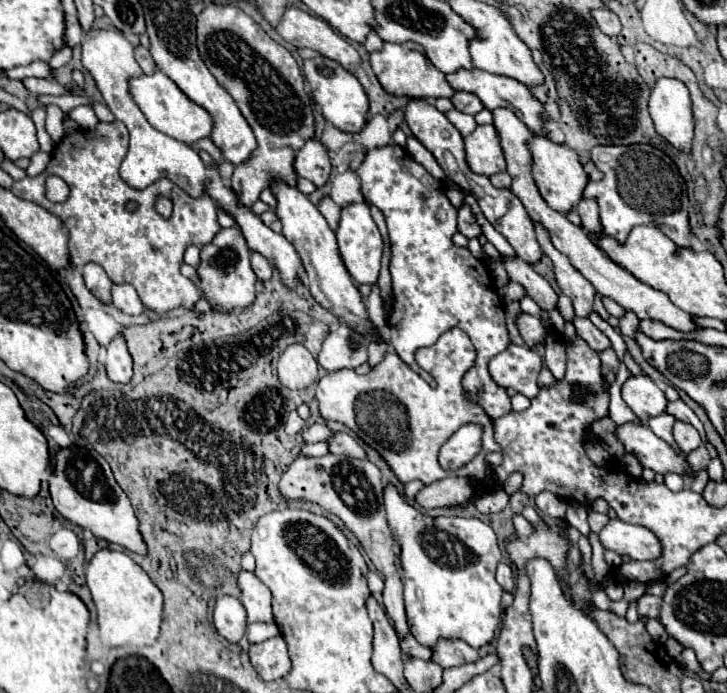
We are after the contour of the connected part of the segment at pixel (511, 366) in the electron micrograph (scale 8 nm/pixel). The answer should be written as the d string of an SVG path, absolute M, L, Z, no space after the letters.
M510 344L504 352L490 360L492 378L504 386L514 388L526 398L536 398L540 392L536 378L542 368L542 358L528 346Z

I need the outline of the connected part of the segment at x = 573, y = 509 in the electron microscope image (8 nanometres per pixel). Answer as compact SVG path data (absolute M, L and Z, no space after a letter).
M570 502L568 510L566 510L566 520L568 520L570 526L578 528L584 536L590 536L590 528L588 528L588 522L586 522L586 512L588 512L588 508L584 504Z

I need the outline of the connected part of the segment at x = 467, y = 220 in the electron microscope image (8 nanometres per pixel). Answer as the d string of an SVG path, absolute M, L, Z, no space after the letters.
M462 206L458 210L458 232L464 234L468 240L472 240L472 238L482 234L482 230L478 228L474 216L470 216L470 208L466 208L466 206Z

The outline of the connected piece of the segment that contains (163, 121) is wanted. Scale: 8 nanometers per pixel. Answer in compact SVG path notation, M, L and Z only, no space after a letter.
M156 70L152 76L142 74L136 78L128 78L128 92L132 94L132 100L138 104L146 120L166 136L184 144L192 144L200 138L210 136L210 114L192 100L186 100L184 92L164 72Z

